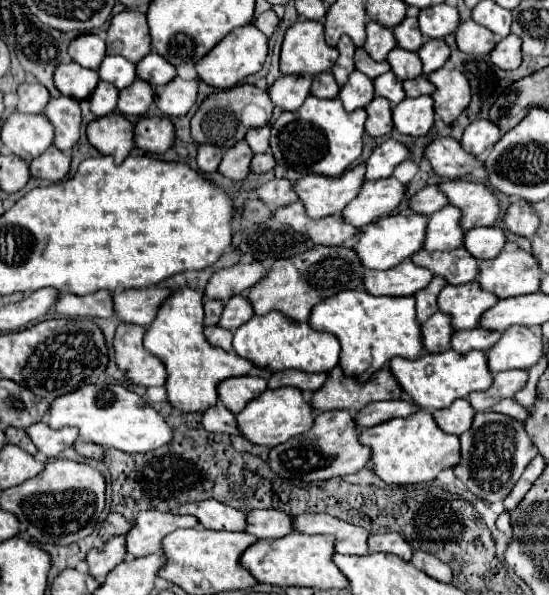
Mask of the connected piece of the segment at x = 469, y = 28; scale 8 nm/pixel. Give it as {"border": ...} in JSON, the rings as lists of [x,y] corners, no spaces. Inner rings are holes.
{"border":[[[468,20],[468,22],[462,22],[458,26],[458,30],[456,30],[456,44],[466,54],[486,56],[496,46],[496,36],[488,28]]]}

